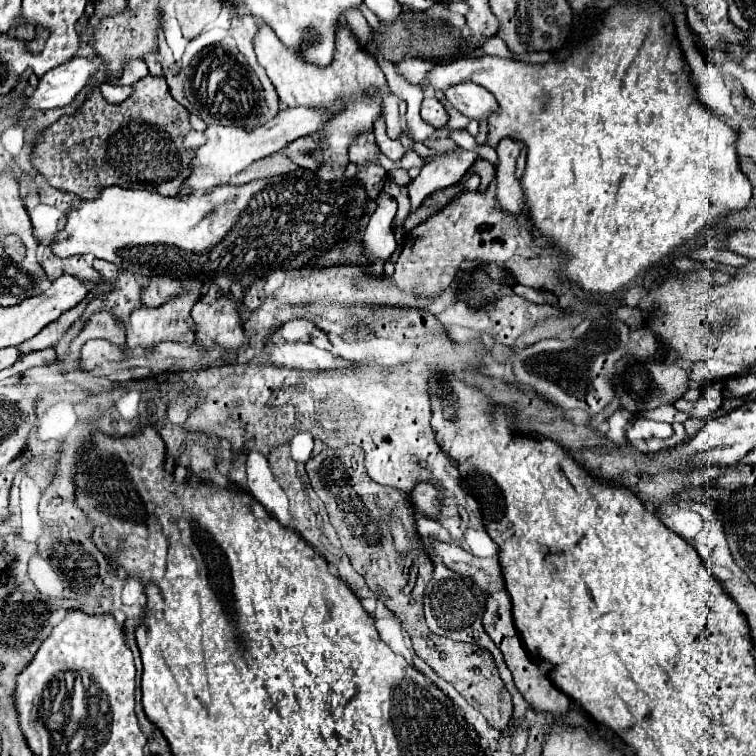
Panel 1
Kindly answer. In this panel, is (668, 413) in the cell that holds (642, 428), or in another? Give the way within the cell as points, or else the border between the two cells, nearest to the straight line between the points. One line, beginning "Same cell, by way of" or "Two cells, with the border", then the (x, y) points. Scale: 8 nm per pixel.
Two cells, with the border (635, 417), (652, 419), (658, 422), (667, 422), (671, 425)

